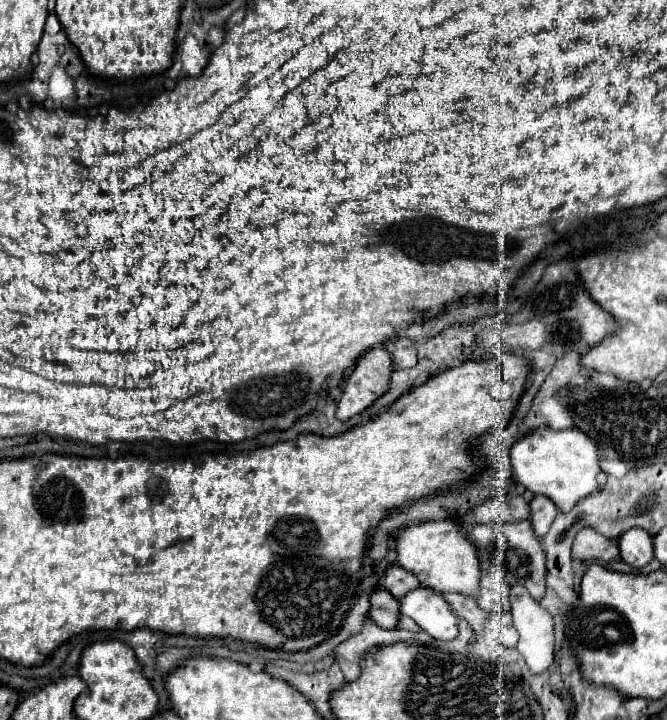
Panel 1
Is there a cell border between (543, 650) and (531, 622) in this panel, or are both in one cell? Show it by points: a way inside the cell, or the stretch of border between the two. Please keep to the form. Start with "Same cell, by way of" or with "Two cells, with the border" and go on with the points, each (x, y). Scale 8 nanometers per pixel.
Same cell, by way of (534, 636)

